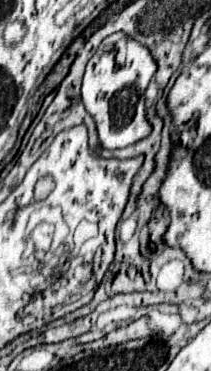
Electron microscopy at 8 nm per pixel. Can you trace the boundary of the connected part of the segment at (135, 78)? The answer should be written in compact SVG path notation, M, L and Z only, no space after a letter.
M118 33L110 39L110 45L98 49L88 61L82 79L80 98L86 111L94 117L98 129L98 141L104 149L128 147L150 133L144 111L144 91L152 75L156 73L156 61L150 51L134 39Z

